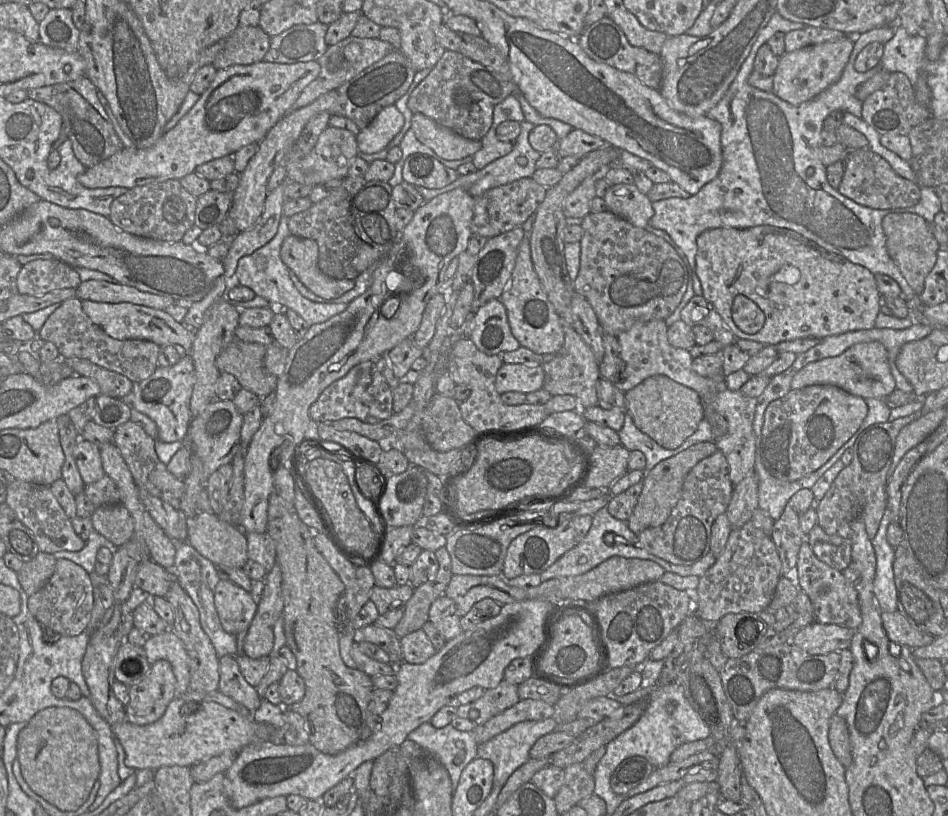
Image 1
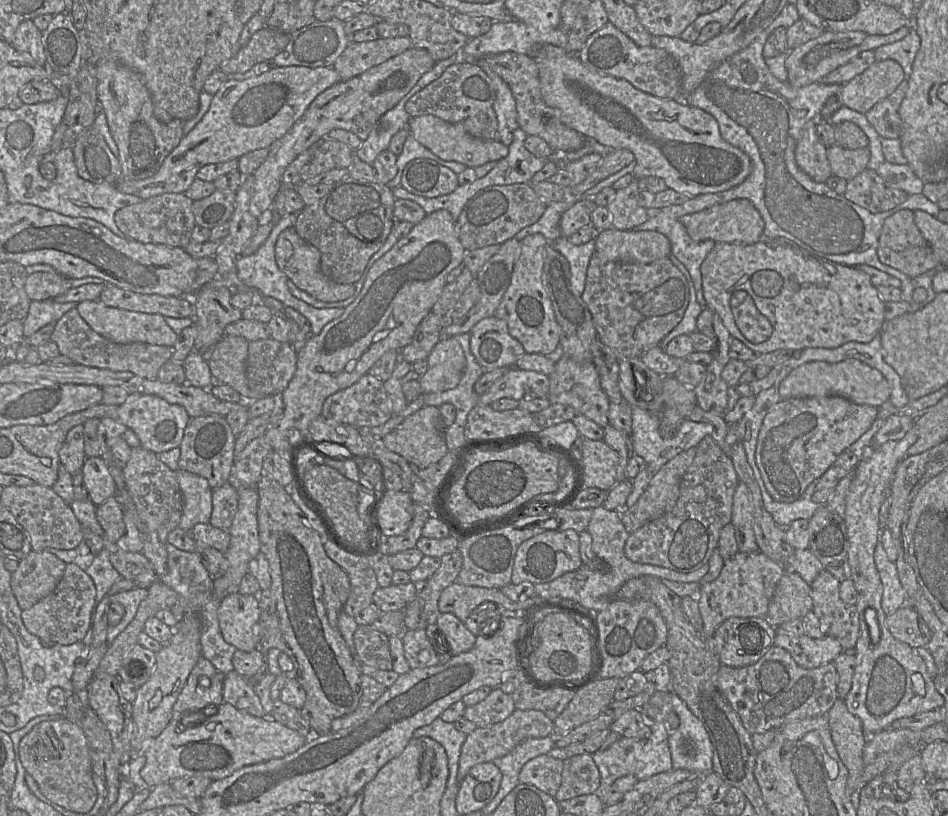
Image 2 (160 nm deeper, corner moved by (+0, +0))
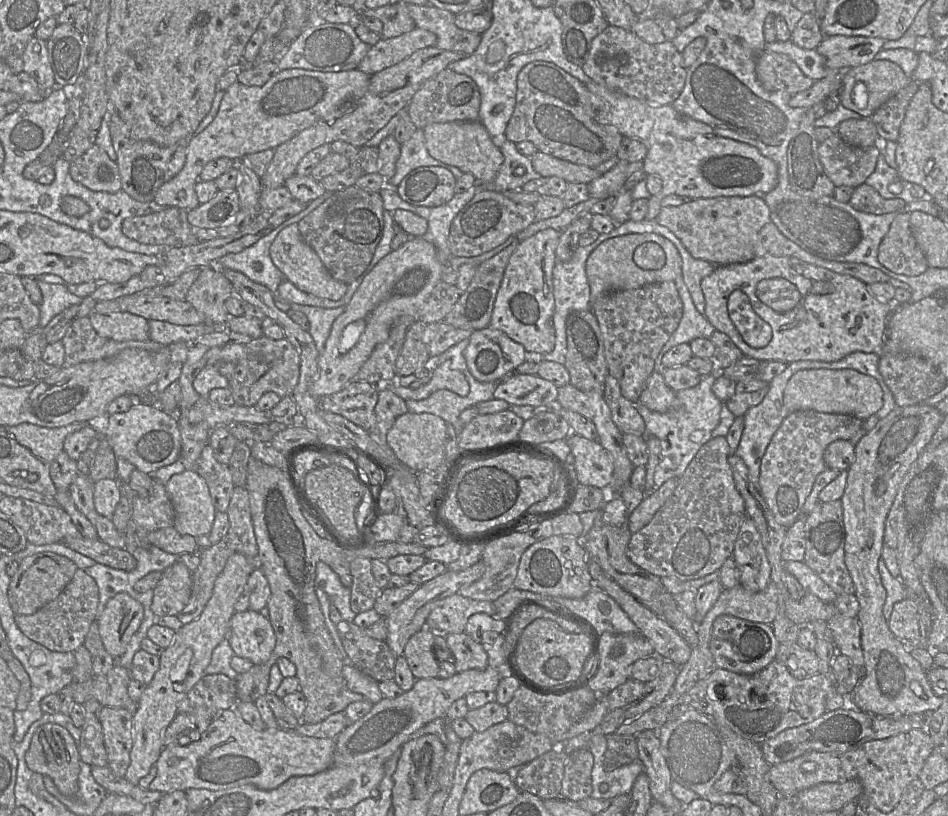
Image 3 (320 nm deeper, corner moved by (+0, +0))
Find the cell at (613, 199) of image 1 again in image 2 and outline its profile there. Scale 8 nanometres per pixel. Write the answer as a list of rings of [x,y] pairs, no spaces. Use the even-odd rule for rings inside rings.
[[[544,44],[531,54],[539,70],[541,95],[545,103],[556,111],[559,119],[569,128],[609,148],[625,148],[635,156],[633,181],[616,191],[614,199],[607,205],[612,227],[633,230],[647,221],[647,209],[638,203],[638,179],[649,176],[663,179],[668,188],[679,193],[698,196],[717,193],[741,184],[751,172],[750,158],[740,149],[726,142],[720,135],[717,120],[708,112],[687,105],[680,99],[662,99],[645,93],[630,82],[586,67],[575,53]]]

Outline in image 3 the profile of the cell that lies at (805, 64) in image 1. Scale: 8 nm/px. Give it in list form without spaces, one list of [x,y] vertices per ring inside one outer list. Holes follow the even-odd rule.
[[[844,35],[825,36],[816,50],[825,58],[826,66],[831,71],[845,71],[872,61],[875,55],[882,49],[884,41],[885,40],[878,37]]]

